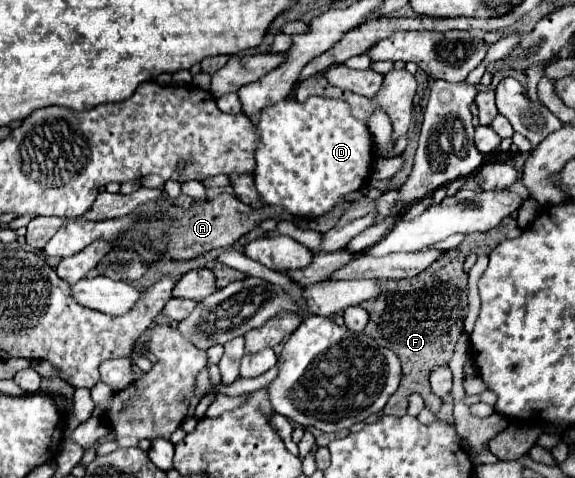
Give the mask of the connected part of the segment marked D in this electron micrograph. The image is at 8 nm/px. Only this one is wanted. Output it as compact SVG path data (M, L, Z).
M310 96L306 102L286 98L274 106L266 106L256 122L258 146L256 146L256 168L254 182L264 204L282 206L292 216L324 216L348 194L360 190L370 174L374 162L372 134L368 126L352 116L350 104L342 98L320 98Z

